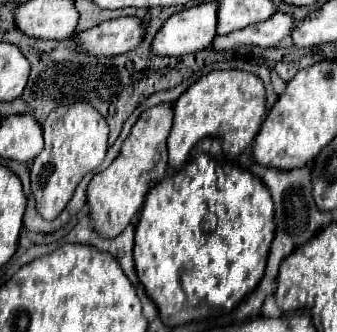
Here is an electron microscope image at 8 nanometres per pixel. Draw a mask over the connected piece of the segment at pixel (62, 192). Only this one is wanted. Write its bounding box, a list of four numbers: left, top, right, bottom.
[31,102,109,220]

